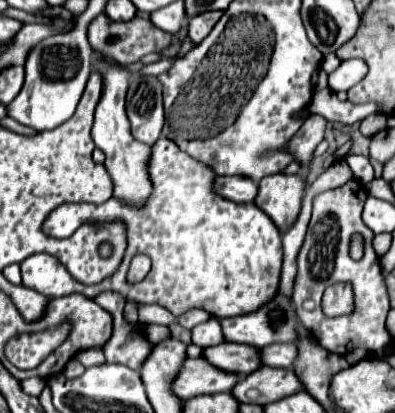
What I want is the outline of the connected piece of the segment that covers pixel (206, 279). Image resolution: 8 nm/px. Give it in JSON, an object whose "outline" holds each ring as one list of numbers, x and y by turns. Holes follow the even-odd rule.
{"outline":[[160,136,158,142,152,146,152,154,148,158,148,176,152,182,152,194,146,198,142,206,134,206,134,204,130,206,122,202,120,198,110,198,108,202,94,208,88,208,88,204,62,204,60,206,60,210,84,210,86,214,82,218,86,222,100,220,100,218,122,218,126,222,128,248,120,264,120,270,116,270,114,278,104,280,100,286,84,286,68,274,68,270,64,268,64,264,60,264,58,258,52,258,50,254,32,254,20,264,22,285,38,290,40,294,48,298,68,296,74,292,84,294,88,298,96,298,98,294,112,290,140,304,156,302,172,310,172,314,182,314,194,306,202,306,210,314,220,316,220,318,246,314,246,312,258,310,258,306,268,302,268,296,272,296,272,292,276,292,278,288,280,268,282,268,280,230,274,226,268,214,264,214,256,204,236,204,216,194,214,192,216,172,204,166,200,160,190,158,186,152,182,152,176,146,176,142,170,142,164,136],[134,254,146,254,152,260,152,268,148,276,138,284,130,284,126,280,126,272]]}

